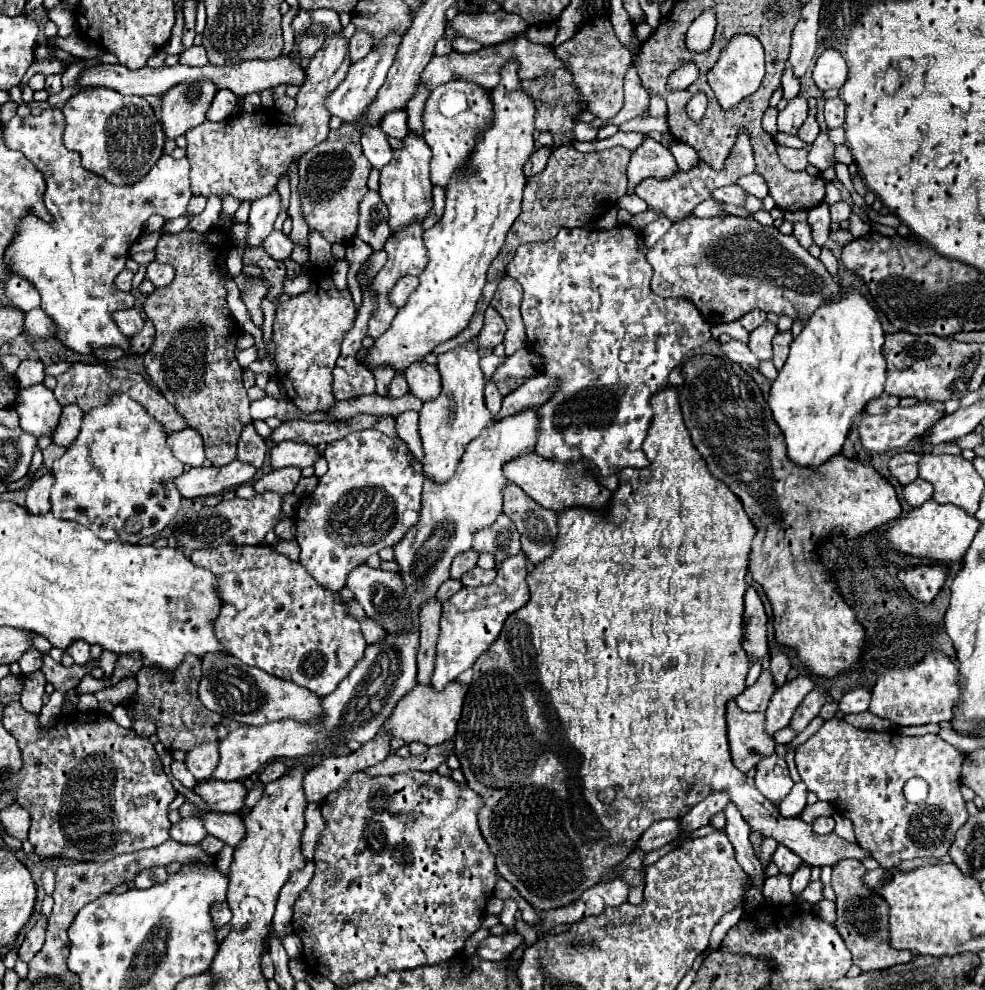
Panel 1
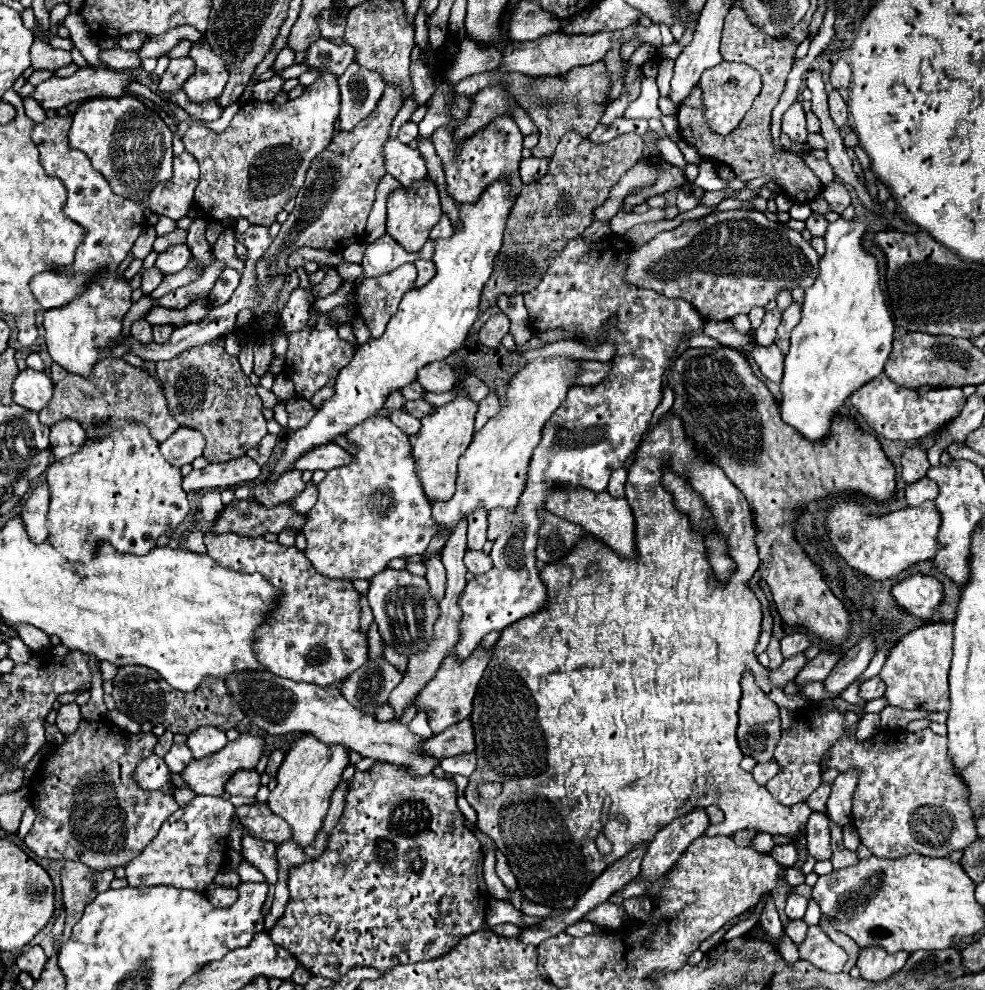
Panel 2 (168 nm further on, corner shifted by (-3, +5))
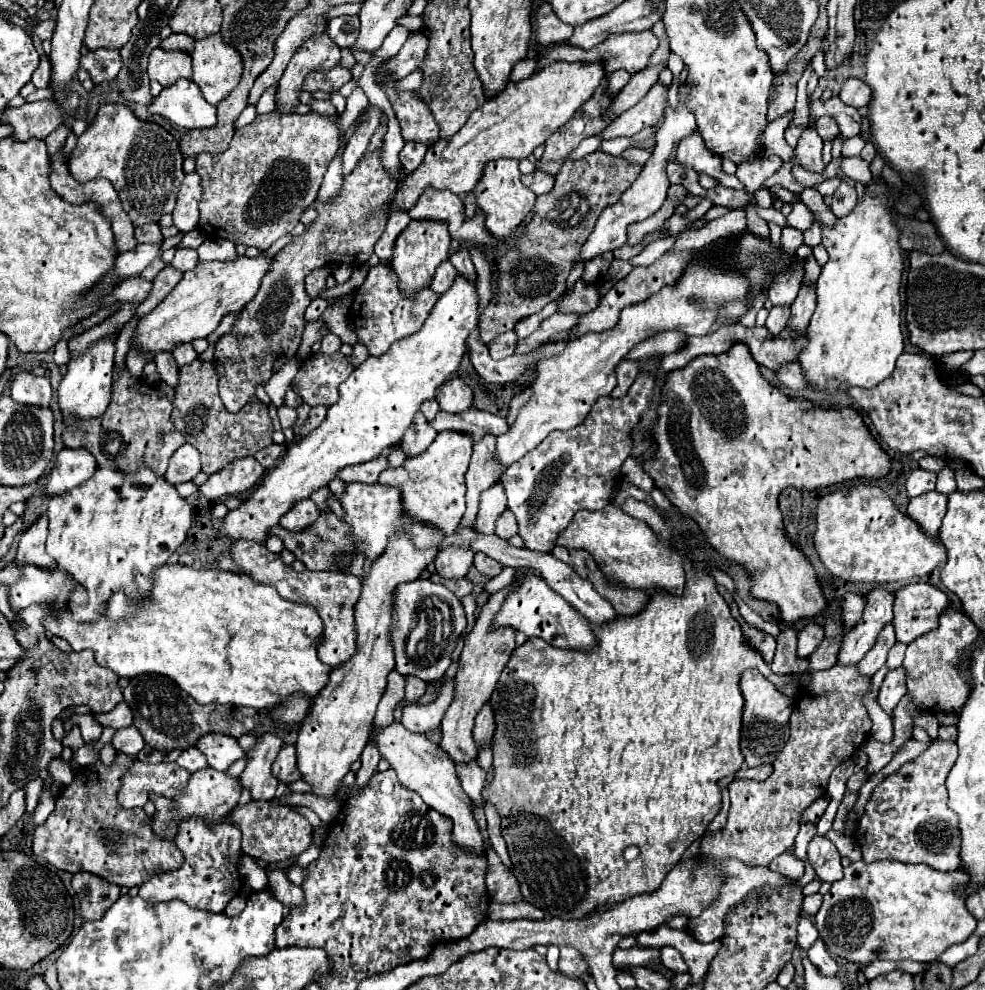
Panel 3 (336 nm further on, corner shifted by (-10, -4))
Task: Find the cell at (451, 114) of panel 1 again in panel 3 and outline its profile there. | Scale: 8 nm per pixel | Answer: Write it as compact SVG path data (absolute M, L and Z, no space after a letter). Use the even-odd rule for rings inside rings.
M517 159L489 161L483 169L483 177L477 181L477 187L471 191L471 195L477 201L477 209L485 215L487 229L501 239L513 235L517 225L521 225L523 219L533 211L533 203L535 203L535 193L531 193L531 189L527 189L521 183L521 171Z

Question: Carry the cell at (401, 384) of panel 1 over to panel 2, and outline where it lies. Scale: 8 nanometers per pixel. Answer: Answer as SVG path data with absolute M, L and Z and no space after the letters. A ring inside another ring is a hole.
M418 382L408 384L408 388L402 388L400 392L402 392L402 396L406 400L420 400L420 398L424 398L424 388Z

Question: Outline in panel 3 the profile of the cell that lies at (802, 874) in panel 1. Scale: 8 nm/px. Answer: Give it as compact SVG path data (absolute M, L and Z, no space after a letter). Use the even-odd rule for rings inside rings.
M805 915L799 917L799 925L797 925L797 943L803 949L809 949L813 945L813 941L817 939L817 929L813 925L813 921Z

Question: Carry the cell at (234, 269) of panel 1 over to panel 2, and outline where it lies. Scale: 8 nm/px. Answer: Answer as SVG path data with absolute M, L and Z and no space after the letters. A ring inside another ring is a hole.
M226 268L226 270L220 274L220 278L216 280L216 284L214 284L214 288L212 288L210 296L208 296L208 298L212 300L212 306L222 306L222 304L226 304L226 302L230 300L232 292L236 290L238 282L240 282L240 274L238 274L236 270L232 270L232 268Z

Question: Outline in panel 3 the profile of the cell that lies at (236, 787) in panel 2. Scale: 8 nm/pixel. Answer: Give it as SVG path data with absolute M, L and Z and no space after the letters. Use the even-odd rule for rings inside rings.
M265 733L259 737L259 743L247 751L247 761L245 771L241 773L241 783L243 787L251 793L251 799L255 801L271 801L275 797L277 789L277 779L271 773L271 765L283 747L283 741L271 733Z

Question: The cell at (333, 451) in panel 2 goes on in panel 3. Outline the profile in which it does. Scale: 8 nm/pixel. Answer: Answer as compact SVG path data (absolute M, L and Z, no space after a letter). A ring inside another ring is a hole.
M377 457L373 461L367 461L367 463L359 463L359 465L351 465L347 469L341 469L339 471L339 479L345 481L345 483L353 483L353 481L359 481L359 483L375 483L379 473L387 469L387 459L385 457Z

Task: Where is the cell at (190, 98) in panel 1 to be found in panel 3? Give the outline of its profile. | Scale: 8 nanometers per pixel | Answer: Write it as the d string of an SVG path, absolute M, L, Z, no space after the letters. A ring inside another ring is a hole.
M221 35L205 37L195 43L193 81L199 85L203 97L211 105L219 105L239 83L243 73L241 57L235 49L227 47Z

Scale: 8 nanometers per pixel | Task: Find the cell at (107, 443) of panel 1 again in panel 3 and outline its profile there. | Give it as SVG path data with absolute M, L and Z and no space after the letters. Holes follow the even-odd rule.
M139 465L135 473L99 467L95 477L83 485L53 497L47 517L47 553L87 589L85 595L75 593L69 601L77 621L99 619L105 601L115 591L123 591L131 599L147 597L151 569L167 563L193 525L193 509L177 493L175 485L155 475L147 465Z

